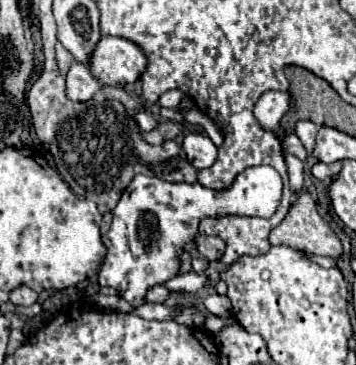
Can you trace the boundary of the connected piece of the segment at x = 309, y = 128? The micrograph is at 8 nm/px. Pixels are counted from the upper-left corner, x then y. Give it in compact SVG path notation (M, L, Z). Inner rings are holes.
M299 121L295 127L295 135L301 139L307 151L313 151L315 145L315 135L317 135L317 125L311 121Z

